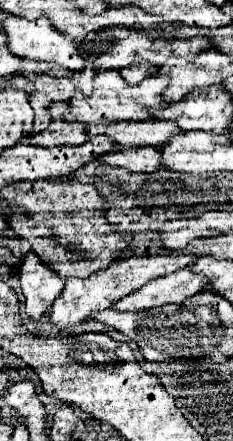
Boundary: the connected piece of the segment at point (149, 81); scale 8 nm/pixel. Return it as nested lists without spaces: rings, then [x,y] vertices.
[[[117,70],[99,72],[94,77],[95,92],[93,96],[83,96],[81,92],[75,92],[75,98],[69,102],[71,112],[65,114],[67,122],[87,122],[87,124],[113,124],[113,122],[143,122],[153,120],[151,112],[153,108],[161,108],[163,102],[163,90],[169,86],[169,78],[165,76],[153,76],[145,78],[139,86],[129,86]]]

